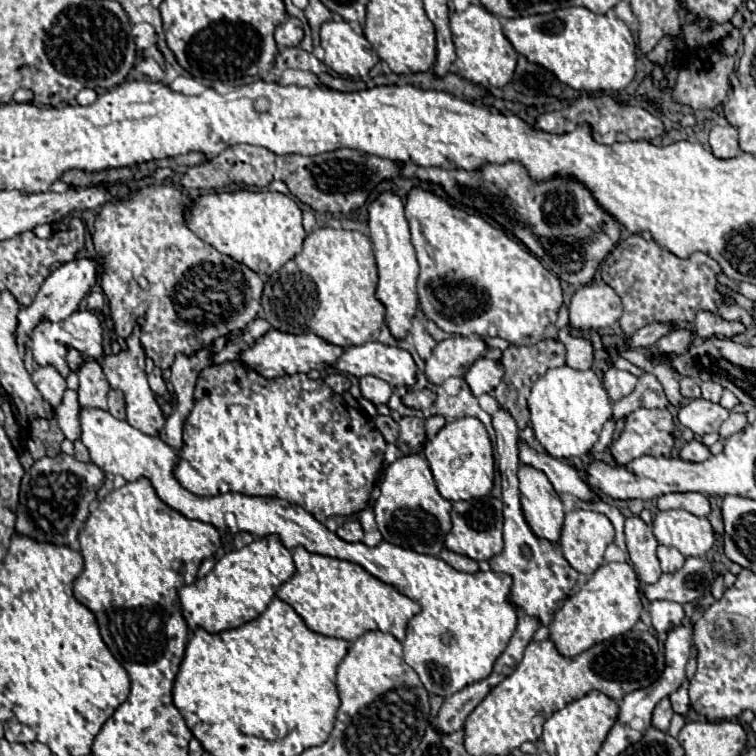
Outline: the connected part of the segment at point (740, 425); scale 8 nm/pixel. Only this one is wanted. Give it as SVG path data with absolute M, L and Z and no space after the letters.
M731 412L731 416L721 424L719 434L721 434L721 438L729 438L731 434L743 430L745 424L747 424L747 416L745 416L745 412L739 412L739 414L737 414L737 412Z

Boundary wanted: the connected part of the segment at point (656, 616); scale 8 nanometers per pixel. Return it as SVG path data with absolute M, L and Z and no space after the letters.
M651 602L649 614L657 632L669 632L675 626L679 626L685 618L683 606L677 602Z

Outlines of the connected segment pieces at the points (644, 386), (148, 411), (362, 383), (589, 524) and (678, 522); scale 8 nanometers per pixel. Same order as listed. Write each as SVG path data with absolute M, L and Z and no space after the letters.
M643 374L639 378L639 384L635 386L635 390L625 396L619 402L613 402L613 420L623 420L627 414L631 414L633 410L645 406L645 408L667 408L669 400L663 392L663 386L659 384L659 380L653 374Z
M141 316L141 318L137 320L137 326L133 328L131 336L125 338L127 350L121 350L119 354L105 354L105 356L101 358L101 368L103 368L103 372L105 372L105 378L107 378L109 386L115 388L115 390L121 390L121 392L125 394L127 422L129 422L133 428L137 428L137 430L141 430L141 432L145 432L145 434L157 436L159 430L161 430L161 426L165 424L165 416L163 416L161 408L159 408L157 400L153 398L153 392L151 392L151 388L149 388L149 384L147 384L147 376L145 376L145 350L143 350L141 342L139 342L139 334L141 334L141 326L143 326L143 324L145 324L145 318Z
M363 376L363 378L359 380L359 388L361 388L361 394L363 394L367 400L371 400L375 406L387 404L387 400L389 400L391 394L393 394L391 386L389 386L385 380L375 378L375 376Z
M571 510L571 512L565 514L559 546L563 550L565 560L577 572L591 576L605 562L603 554L605 554L605 548L613 542L613 536L615 536L613 524L603 514L597 514L597 512L591 512L591 510Z
M685 510L657 512L653 520L653 534L659 544L673 546L683 556L695 558L703 558L715 542L715 532L709 520Z

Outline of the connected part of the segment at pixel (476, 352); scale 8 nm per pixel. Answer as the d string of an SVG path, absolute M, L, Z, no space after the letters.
M447 338L441 340L435 348L431 358L425 362L425 372L431 382L443 384L451 376L465 376L465 372L473 366L475 360L485 356L489 346L477 338Z

